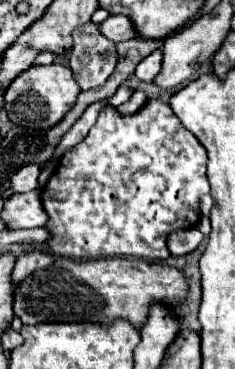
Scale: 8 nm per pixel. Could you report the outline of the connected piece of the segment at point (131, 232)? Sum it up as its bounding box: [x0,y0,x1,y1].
[43,99,209,261]

